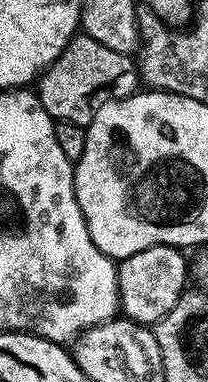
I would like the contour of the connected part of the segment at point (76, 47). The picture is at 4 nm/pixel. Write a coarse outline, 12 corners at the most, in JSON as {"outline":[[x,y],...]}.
{"outline":[[77,33],[39,76],[52,120],[87,128],[139,69]]}

